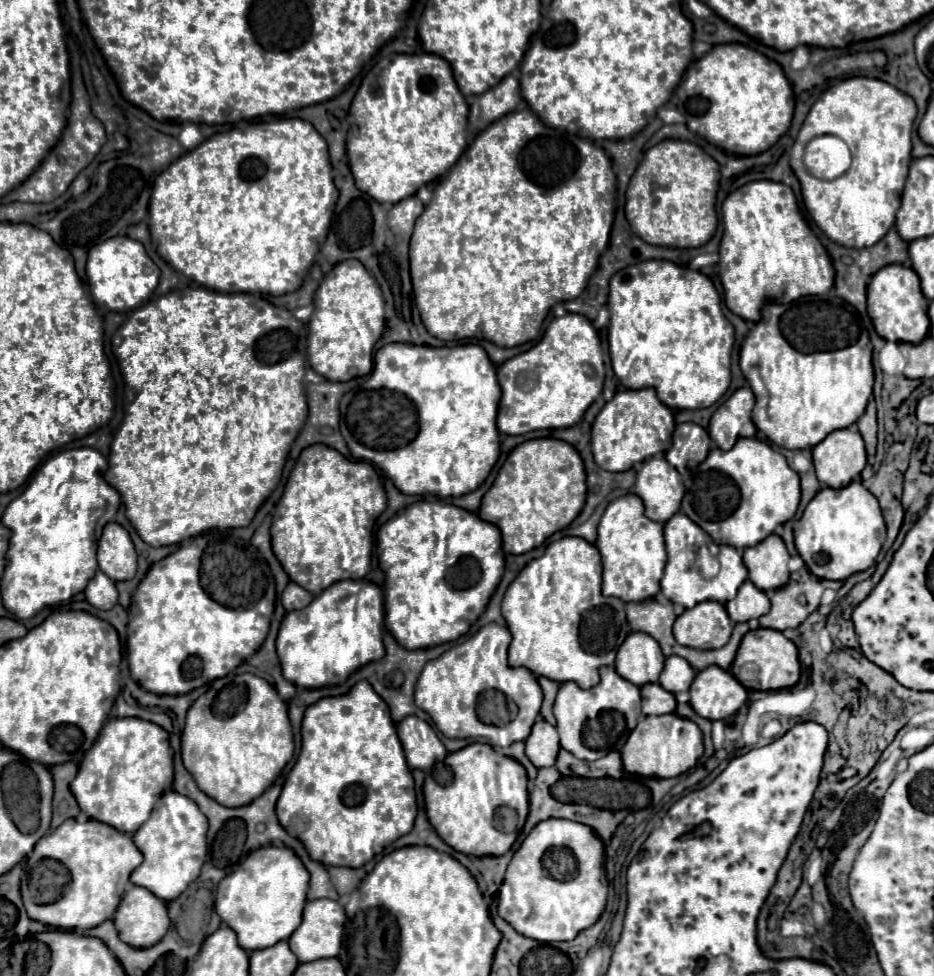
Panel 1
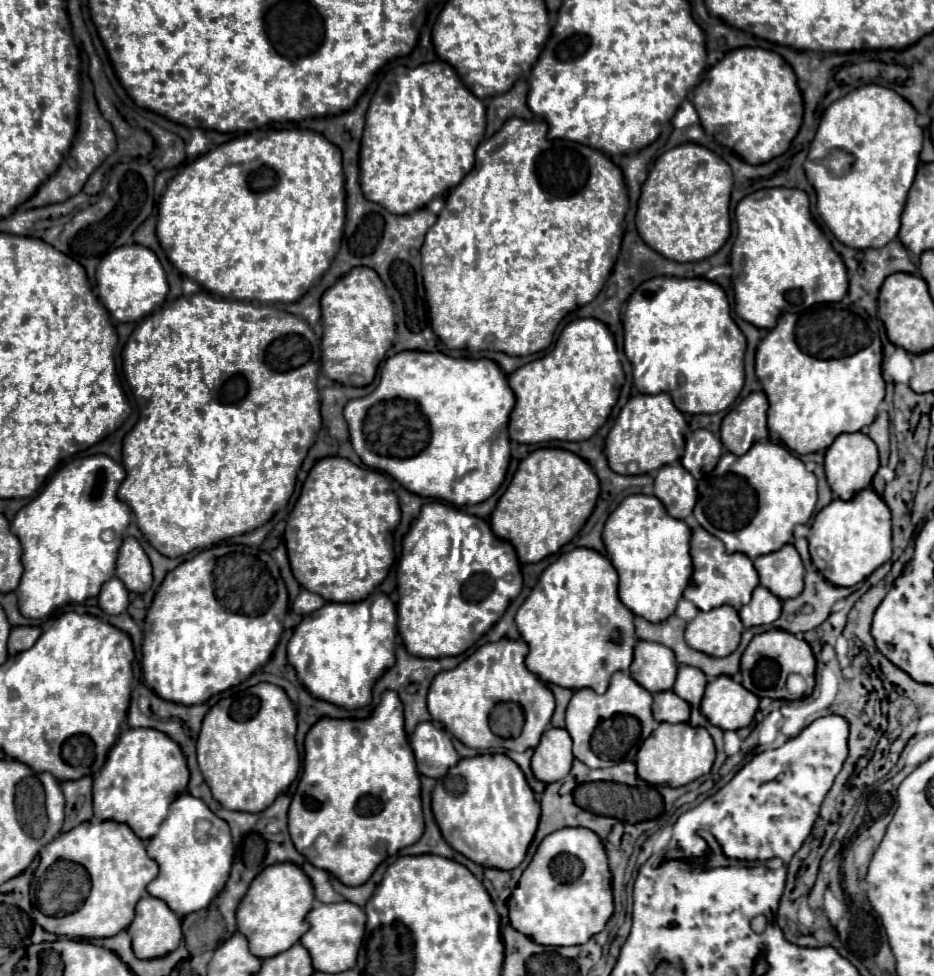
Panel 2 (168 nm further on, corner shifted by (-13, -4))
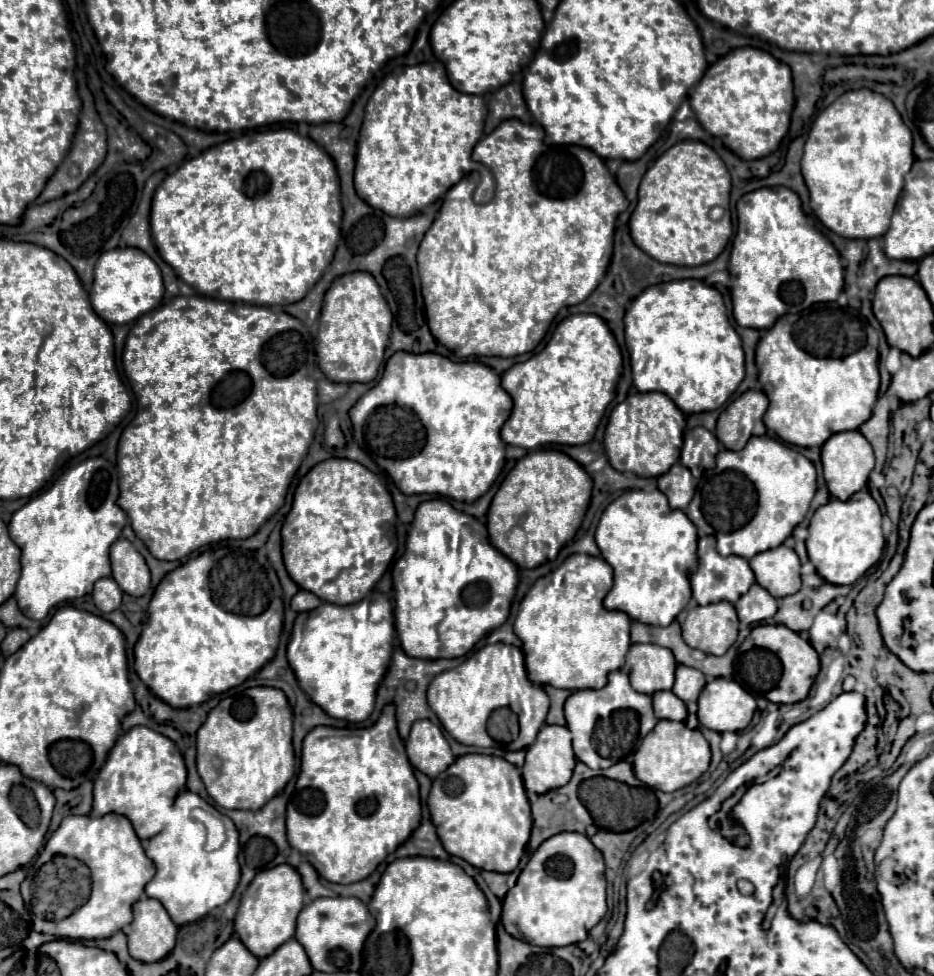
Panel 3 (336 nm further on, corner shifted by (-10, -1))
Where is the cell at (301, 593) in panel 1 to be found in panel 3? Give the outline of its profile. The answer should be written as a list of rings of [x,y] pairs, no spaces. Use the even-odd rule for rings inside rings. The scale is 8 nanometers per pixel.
[[[303,589],[291,599],[291,609],[297,611],[297,613],[301,613],[301,611],[311,611],[311,609],[315,609],[317,605],[321,605],[321,599],[315,597],[315,595],[309,593],[309,591],[303,591]]]

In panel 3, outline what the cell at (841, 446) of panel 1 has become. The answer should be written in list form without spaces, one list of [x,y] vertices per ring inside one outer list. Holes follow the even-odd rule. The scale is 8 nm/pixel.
[[[843,431],[843,433],[831,435],[827,439],[827,443],[823,445],[821,459],[823,459],[823,473],[825,473],[827,487],[829,487],[831,495],[841,501],[847,501],[847,497],[851,497],[853,493],[861,491],[867,485],[869,473],[875,465],[873,449],[859,431]]]

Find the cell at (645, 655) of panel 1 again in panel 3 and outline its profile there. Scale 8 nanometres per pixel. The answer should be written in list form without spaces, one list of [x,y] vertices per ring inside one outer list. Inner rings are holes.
[[[633,643],[627,653],[627,675],[635,691],[651,695],[655,691],[671,689],[675,680],[677,661],[669,649],[661,645]]]

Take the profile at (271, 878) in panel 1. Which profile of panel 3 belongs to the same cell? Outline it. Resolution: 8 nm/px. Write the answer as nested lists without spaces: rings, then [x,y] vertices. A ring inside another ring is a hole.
[[[277,865],[273,869],[259,871],[241,897],[241,905],[235,915],[235,935],[251,953],[255,953],[255,957],[263,959],[271,955],[279,945],[283,945],[283,941],[289,941],[295,935],[295,919],[303,907],[303,899],[305,887],[301,875],[291,865]]]

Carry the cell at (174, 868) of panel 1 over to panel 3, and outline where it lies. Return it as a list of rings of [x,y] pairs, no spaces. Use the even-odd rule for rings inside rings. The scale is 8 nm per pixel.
[[[186,781],[185,789],[177,793],[173,805],[165,811],[163,831],[147,841],[145,853],[157,867],[155,877],[145,887],[145,893],[149,897],[155,897],[157,901],[161,901],[177,925],[197,921],[197,919],[205,917],[209,911],[213,911],[215,907],[225,905],[231,899],[231,895],[239,883],[239,863],[237,863],[239,835],[237,835],[233,821],[229,817],[221,815],[215,807],[211,807],[207,801],[203,801],[197,794],[191,793],[186,788]],[[200,805],[201,809],[194,809]],[[207,811],[213,813],[215,817],[209,815]],[[189,813],[191,813],[191,819],[201,821],[205,825],[207,841],[205,841],[203,825],[191,821]],[[221,821],[225,823],[225,827]],[[225,829],[227,829],[227,841],[225,841]],[[203,843],[205,843],[209,853],[203,849]],[[213,849],[217,850],[213,851]]]

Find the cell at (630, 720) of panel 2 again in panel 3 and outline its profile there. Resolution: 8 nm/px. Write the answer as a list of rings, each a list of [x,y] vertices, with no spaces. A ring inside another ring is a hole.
[[[625,671],[609,673],[609,683],[599,691],[595,691],[595,689],[573,691],[573,695],[569,695],[569,699],[565,701],[565,719],[567,719],[567,729],[573,733],[575,757],[579,761],[583,761],[591,769],[607,769],[607,767],[611,767],[611,765],[615,765],[619,761],[629,761],[631,755],[641,745],[643,737],[657,723],[657,719],[653,715],[653,709],[651,709],[651,697],[631,689],[631,683],[629,683],[629,677],[627,677]]]

